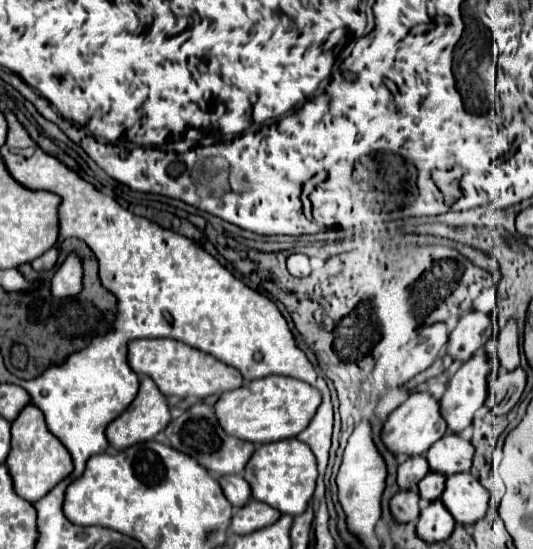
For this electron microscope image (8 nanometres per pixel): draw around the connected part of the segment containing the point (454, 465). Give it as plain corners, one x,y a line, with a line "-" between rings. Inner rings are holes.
446,433
426,453
430,469
438,471
438,473
444,473
444,475
470,471
472,455
474,455
472,443
464,441
458,433

